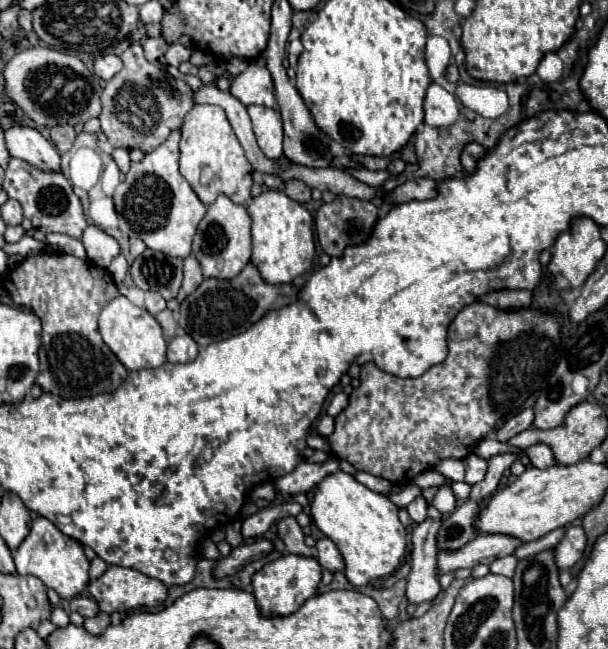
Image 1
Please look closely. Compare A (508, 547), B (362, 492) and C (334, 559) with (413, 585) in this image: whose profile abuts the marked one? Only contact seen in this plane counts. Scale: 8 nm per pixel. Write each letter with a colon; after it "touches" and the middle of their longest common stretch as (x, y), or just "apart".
A: touches (436, 562)
B: touches (409, 546)
C: apart

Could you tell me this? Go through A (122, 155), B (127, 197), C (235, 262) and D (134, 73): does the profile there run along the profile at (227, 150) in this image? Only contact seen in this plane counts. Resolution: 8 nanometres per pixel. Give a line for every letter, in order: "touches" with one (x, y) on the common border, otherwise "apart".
A: apart
B: touches (183, 176)
C: touches (228, 198)
D: touches (184, 116)

